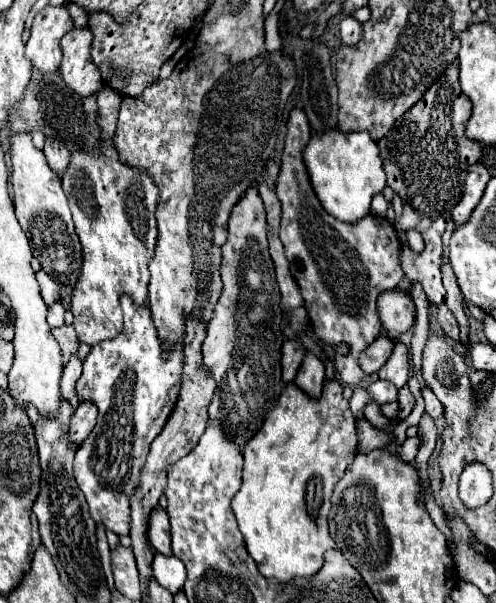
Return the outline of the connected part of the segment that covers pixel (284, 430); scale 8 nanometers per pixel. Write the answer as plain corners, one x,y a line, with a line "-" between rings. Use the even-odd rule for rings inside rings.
335,378
325,380
319,398
307,396
295,384
287,384
285,392
281,392
273,406
273,412
265,418
261,432
257,432
257,436
253,436
253,440
243,448
243,482
231,500
231,508
245,538
247,552
257,562
259,572
265,578
291,582
297,576
317,574
323,564
323,554
329,548
335,548
335,542
329,536
327,514
331,508
333,486
341,480
357,454
355,418
349,410
349,402
343,398
343,386

